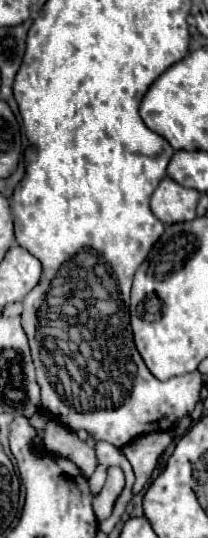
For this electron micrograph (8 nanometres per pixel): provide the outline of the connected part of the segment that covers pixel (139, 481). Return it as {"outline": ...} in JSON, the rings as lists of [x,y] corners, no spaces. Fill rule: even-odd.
{"outline":[[[158,431],[158,433],[146,433],[142,437],[136,437],[130,445],[124,445],[120,449],[124,453],[124,457],[132,463],[132,469],[136,475],[136,483],[134,483],[136,493],[142,491],[142,487],[150,479],[150,475],[158,463],[158,457],[170,445],[170,441],[172,441],[172,437],[166,431]]]}

